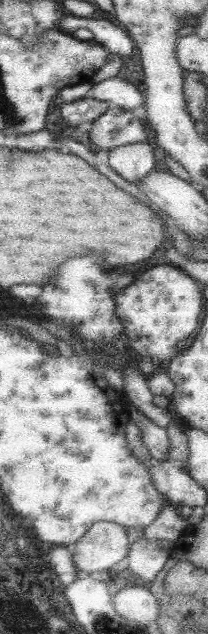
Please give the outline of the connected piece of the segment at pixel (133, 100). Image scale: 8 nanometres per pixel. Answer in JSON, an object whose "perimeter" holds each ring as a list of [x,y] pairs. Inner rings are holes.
{"perimeter":[[[111,77],[97,83],[91,83],[91,89],[87,94],[99,101],[106,101],[116,105],[125,111],[132,112],[137,107],[143,106],[143,94],[141,94],[131,83]]]}

